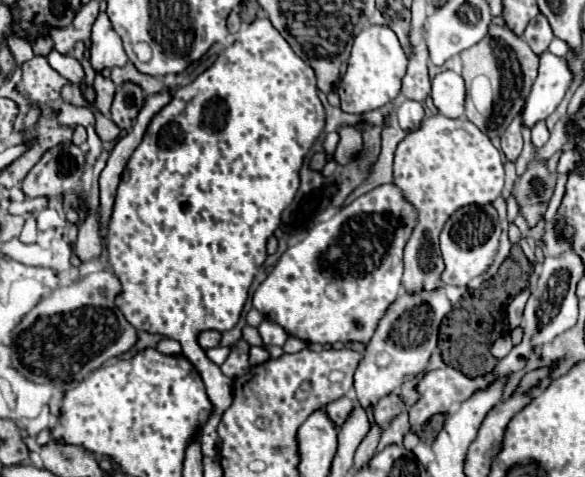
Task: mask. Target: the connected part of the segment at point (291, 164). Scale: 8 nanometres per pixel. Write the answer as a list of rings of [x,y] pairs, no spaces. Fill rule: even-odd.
[[[256,17],[246,29],[242,29],[232,45],[228,45],[222,53],[218,53],[218,59],[202,71],[192,83],[180,87],[168,105],[164,105],[148,123],[148,129],[128,159],[124,173],[120,177],[120,187],[114,203],[114,211],[110,217],[108,225],[108,235],[106,235],[106,249],[108,249],[108,263],[116,277],[122,283],[122,293],[116,297],[116,305],[122,311],[122,315],[128,319],[130,325],[134,325],[138,331],[148,331],[148,333],[160,333],[164,337],[176,339],[182,345],[184,357],[198,369],[204,385],[208,399],[212,403],[212,413],[208,421],[202,427],[202,453],[208,457],[216,457],[216,447],[218,447],[218,435],[216,427],[222,417],[222,413],[230,407],[232,401],[232,389],[230,389],[230,379],[222,375],[220,367],[214,365],[206,356],[206,352],[198,344],[198,333],[206,329],[216,329],[216,331],[226,331],[232,329],[238,323],[238,317],[242,313],[242,307],[248,297],[250,283],[258,271],[258,267],[266,259],[266,239],[274,233],[274,229],[280,225],[280,213],[290,201],[294,199],[294,193],[298,191],[300,177],[298,171],[302,167],[304,155],[310,151],[312,143],[324,129],[324,107],[318,99],[318,89],[316,89],[316,77],[314,69],[306,65],[290,47],[290,43],[278,33],[278,29],[270,23],[268,17]]]

